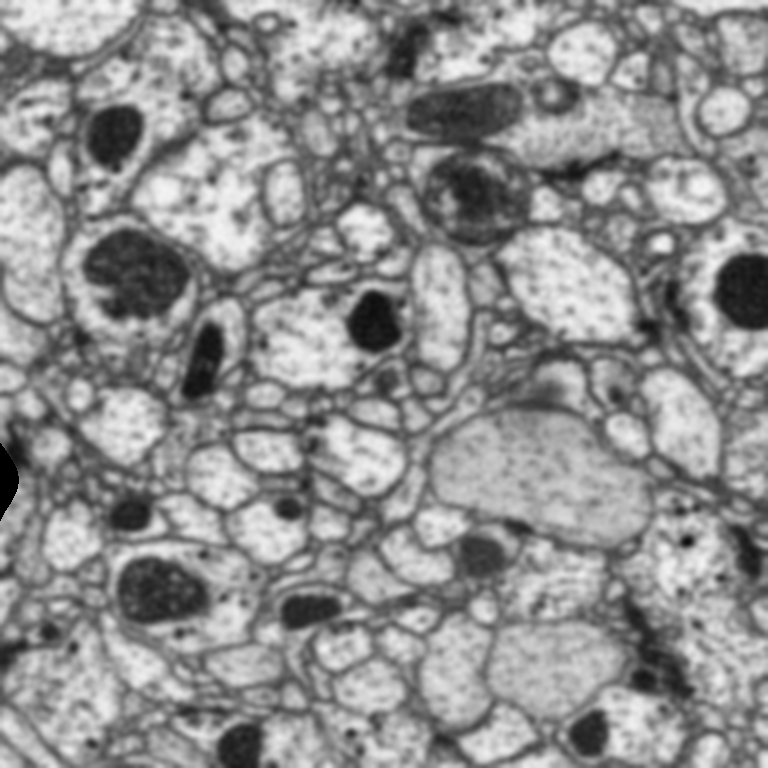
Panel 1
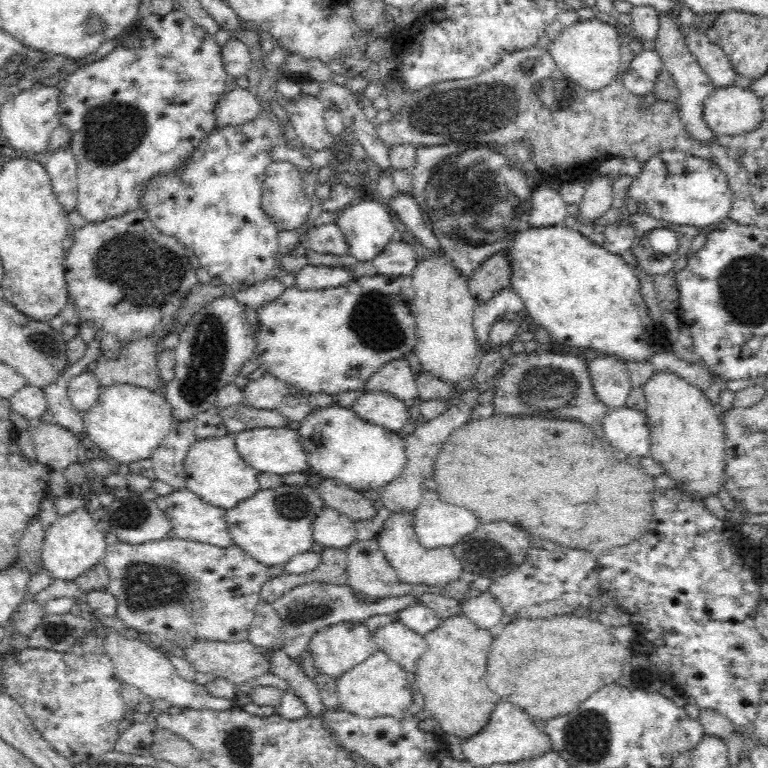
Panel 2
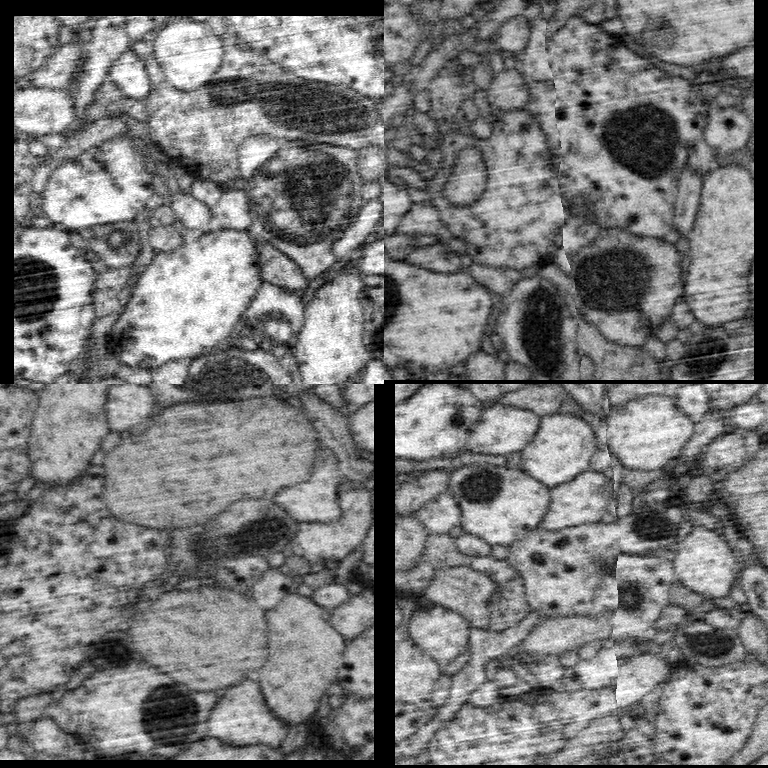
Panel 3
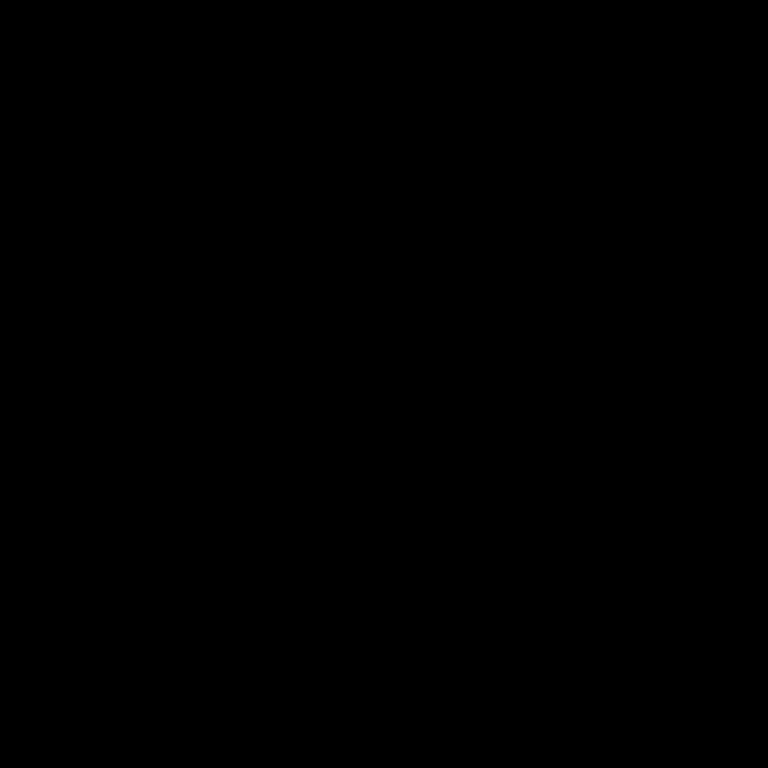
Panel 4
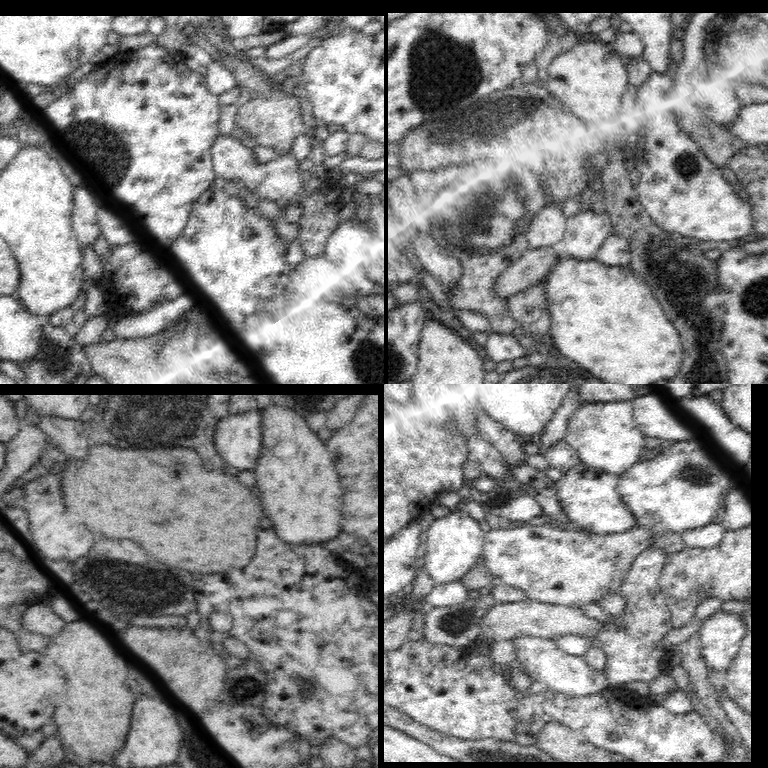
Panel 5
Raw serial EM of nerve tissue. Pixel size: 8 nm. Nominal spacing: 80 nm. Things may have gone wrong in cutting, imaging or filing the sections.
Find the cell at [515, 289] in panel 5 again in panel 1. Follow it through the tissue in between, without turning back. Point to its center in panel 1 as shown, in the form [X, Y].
[486, 286]

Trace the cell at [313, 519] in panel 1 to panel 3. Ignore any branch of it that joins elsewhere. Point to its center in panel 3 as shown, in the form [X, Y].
[439, 516]

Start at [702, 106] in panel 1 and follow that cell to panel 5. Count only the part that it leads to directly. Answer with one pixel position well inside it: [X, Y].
[762, 124]

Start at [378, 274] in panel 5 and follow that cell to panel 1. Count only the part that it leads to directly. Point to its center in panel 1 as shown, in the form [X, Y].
[394, 266]

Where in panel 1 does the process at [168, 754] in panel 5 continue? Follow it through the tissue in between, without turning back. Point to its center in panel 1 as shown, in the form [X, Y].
[507, 733]

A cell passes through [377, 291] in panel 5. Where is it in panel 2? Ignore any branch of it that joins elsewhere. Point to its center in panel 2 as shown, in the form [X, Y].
[326, 239]

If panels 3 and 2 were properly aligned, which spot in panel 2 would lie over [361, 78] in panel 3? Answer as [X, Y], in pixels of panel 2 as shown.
[418, 78]

